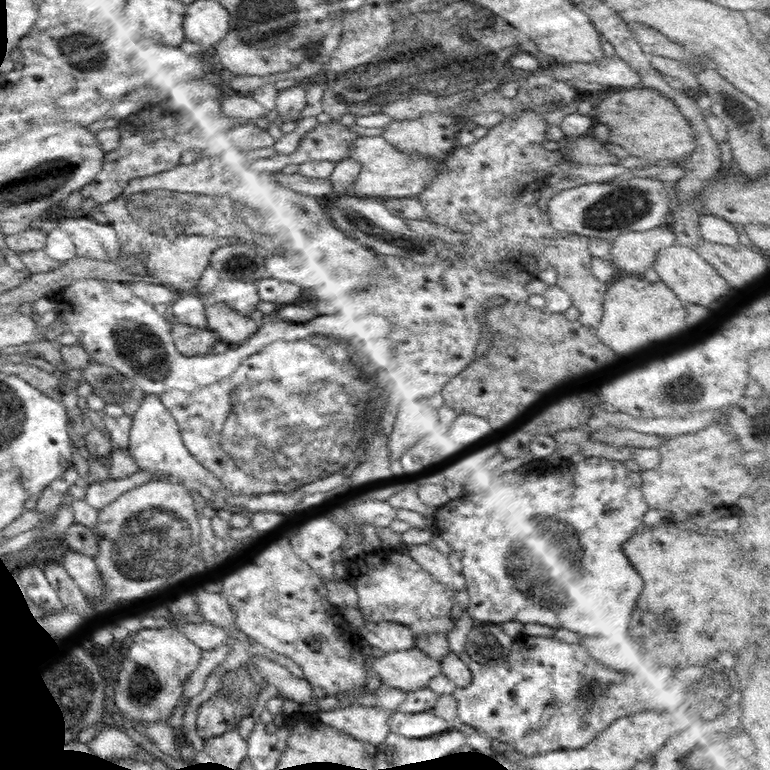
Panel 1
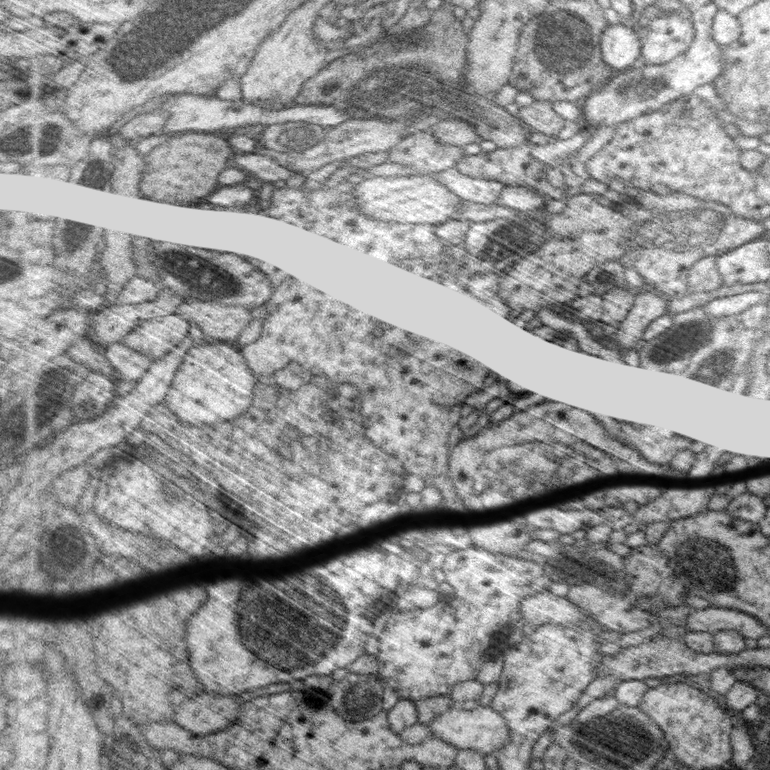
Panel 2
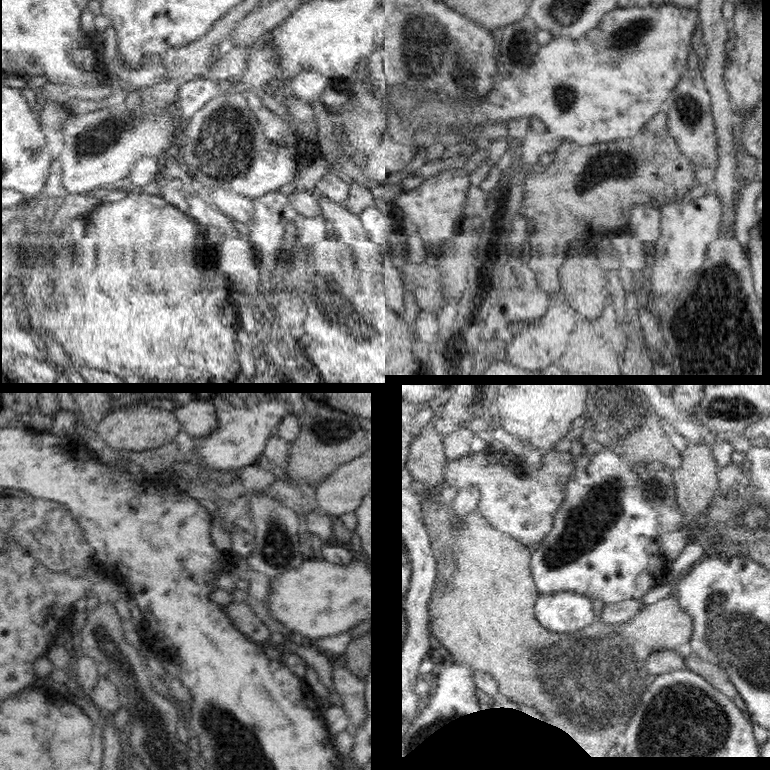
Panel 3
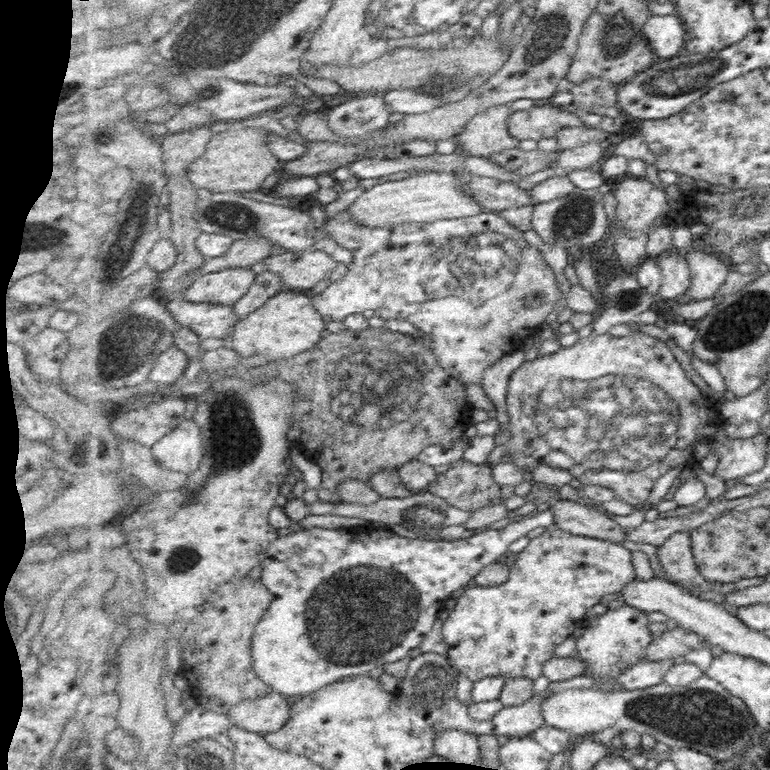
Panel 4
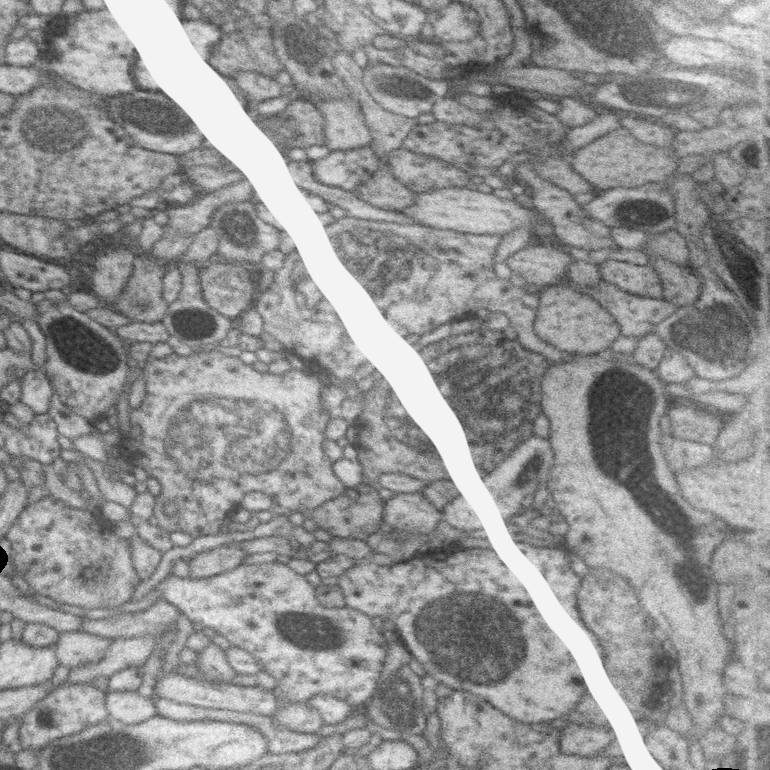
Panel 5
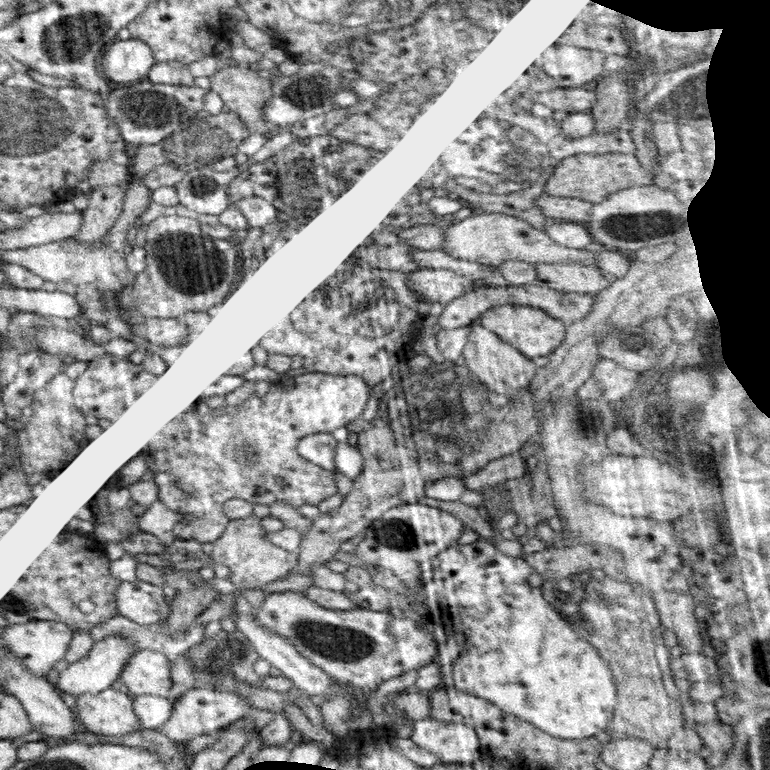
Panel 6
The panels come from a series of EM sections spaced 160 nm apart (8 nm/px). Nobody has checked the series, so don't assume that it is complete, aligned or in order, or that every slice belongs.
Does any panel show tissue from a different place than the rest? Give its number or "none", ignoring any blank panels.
3

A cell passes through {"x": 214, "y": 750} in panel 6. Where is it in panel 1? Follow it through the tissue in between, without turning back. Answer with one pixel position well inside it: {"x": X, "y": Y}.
{"x": 227, "y": 750}

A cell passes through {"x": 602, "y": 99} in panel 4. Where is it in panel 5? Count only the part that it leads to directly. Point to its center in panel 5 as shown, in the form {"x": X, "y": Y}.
{"x": 256, "y": 88}

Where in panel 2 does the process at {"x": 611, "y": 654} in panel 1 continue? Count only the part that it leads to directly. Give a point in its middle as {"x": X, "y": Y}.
{"x": 209, "y": 714}

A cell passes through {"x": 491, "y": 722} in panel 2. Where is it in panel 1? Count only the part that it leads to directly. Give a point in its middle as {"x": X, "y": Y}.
{"x": 409, "y": 670}

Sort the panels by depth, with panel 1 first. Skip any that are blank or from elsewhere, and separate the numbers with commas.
1, 2, 4, 5, 6

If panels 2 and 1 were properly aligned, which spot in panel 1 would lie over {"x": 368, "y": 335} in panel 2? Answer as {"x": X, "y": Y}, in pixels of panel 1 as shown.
{"x": 469, "y": 256}

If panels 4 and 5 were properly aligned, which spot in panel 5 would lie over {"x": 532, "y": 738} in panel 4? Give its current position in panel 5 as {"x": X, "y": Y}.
{"x": 291, "y": 766}

